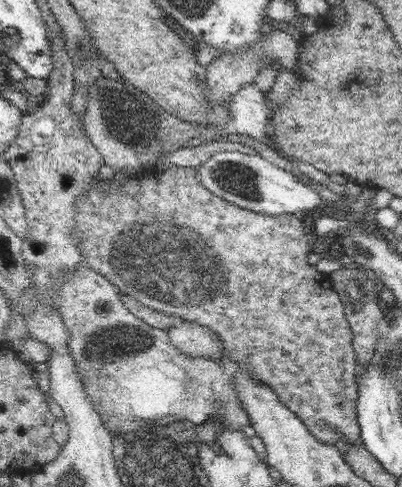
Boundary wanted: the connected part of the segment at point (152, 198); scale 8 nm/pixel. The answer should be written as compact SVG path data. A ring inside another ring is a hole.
M173 166L171 169L157 173L139 172L139 177L128 178L125 176L116 186L91 181L81 197L74 201L77 222L72 231L72 238L76 239L83 265L102 273L116 285L120 293L125 293L128 297L136 299L141 305L165 313L176 320L196 322L219 334L224 353L230 359L232 366L240 369L249 379L254 379L257 383L270 387L271 391L279 398L279 402L303 421L317 441L335 445L341 437L345 437L347 445L361 444L361 431L356 413L358 385L355 376L358 367L357 355L353 350L353 332L347 323L344 303L340 295L333 287L329 287L326 281L327 276L323 272L319 272L315 265L307 262L307 255L310 253L310 235L305 232L303 222L293 214L265 215L241 209L205 189L196 179L195 173L194 167Z

